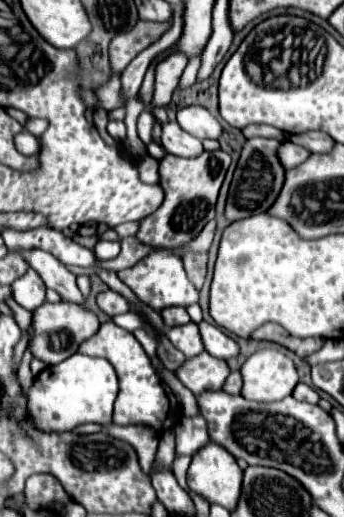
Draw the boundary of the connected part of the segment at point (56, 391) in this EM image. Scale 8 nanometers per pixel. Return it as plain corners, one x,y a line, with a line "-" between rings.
74,353
58,365
46,367
32,383
28,393
28,411
38,431
72,431
84,423
112,423
114,401
118,395
118,379
114,367
106,359

